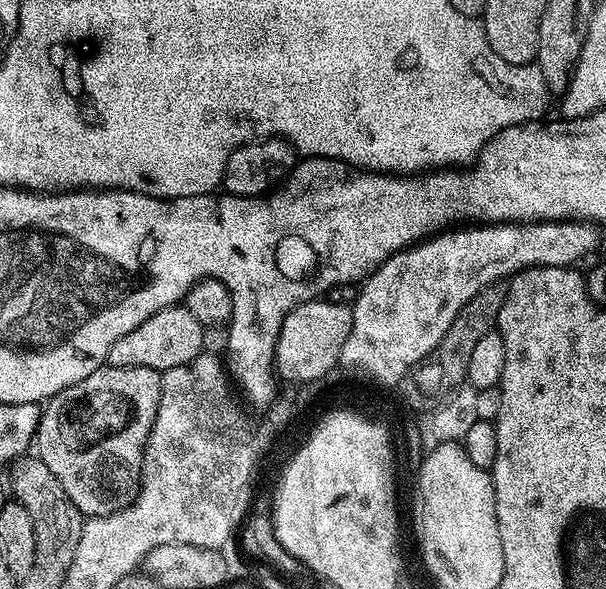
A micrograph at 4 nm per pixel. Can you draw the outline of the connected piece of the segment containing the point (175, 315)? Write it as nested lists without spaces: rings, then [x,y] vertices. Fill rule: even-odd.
[[[171,304],[166,310],[158,310],[158,314],[150,314],[142,326],[134,326],[130,334],[122,334],[114,346],[110,346],[107,363],[113,368],[149,368],[161,374],[169,372],[174,366],[186,366],[203,353],[202,336],[205,325],[190,314],[190,310],[180,304]]]

